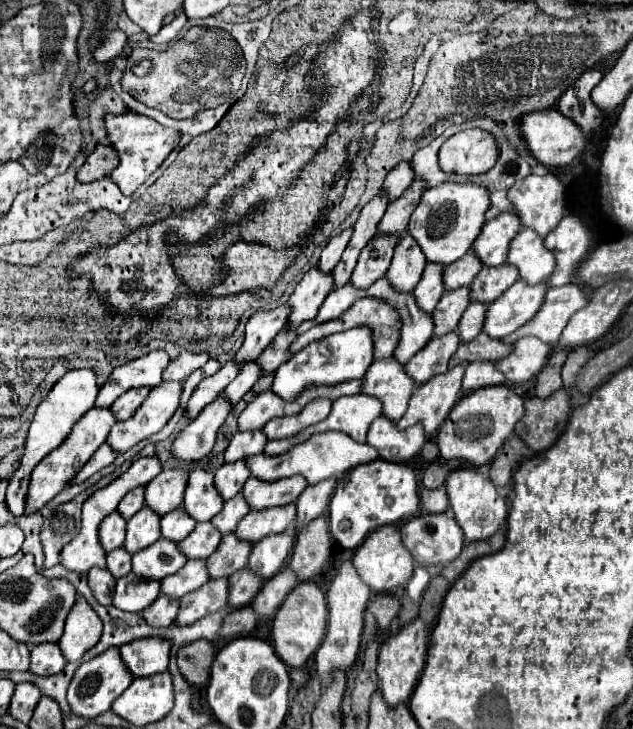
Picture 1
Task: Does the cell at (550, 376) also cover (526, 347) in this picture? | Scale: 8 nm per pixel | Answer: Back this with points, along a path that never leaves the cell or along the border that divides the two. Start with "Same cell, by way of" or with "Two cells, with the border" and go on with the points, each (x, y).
Two cells, with the border (536, 379), (538, 377), (538, 374), (544, 369), (544, 366), (548, 363), (550, 356), (553, 354), (553, 351), (555, 351), (556, 348)

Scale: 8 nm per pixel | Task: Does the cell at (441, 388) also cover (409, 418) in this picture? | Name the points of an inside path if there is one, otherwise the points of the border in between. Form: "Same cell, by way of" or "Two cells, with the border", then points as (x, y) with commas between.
Same cell, by way of (426, 404)

